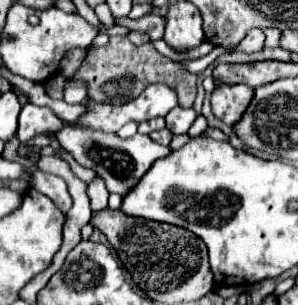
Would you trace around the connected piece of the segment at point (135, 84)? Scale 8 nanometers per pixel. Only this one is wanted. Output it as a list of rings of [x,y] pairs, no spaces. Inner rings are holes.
[[[113,36],[105,46],[93,48],[87,52],[81,68],[75,72],[77,80],[85,80],[89,86],[89,98],[95,102],[109,102],[109,104],[123,104],[137,98],[149,84],[165,84],[177,92],[179,106],[193,106],[195,100],[195,74],[189,74],[183,66],[173,62],[171,58],[159,54],[153,44],[133,46],[127,36]]]

